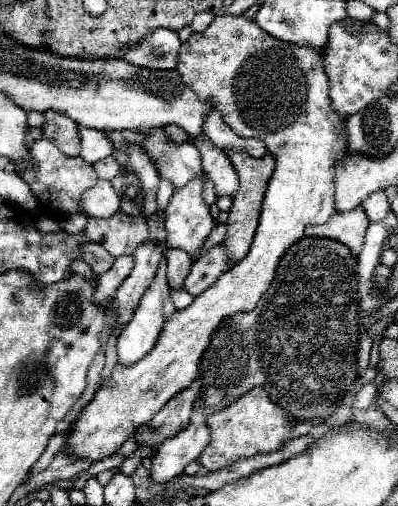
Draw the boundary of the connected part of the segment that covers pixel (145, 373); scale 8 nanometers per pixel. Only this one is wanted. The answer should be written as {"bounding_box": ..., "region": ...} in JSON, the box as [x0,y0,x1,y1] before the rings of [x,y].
{"bounding_box":[65,16,347,462],"region":[[[215,16],[215,20],[205,32],[191,34],[191,38],[181,44],[175,70],[179,72],[183,82],[199,96],[199,100],[217,100],[217,110],[221,112],[223,120],[231,130],[245,138],[263,140],[267,150],[275,156],[275,172],[269,180],[259,226],[247,256],[229,272],[225,272],[215,282],[215,286],[199,294],[187,308],[177,310],[163,326],[155,348],[151,348],[151,352],[147,352],[143,360],[131,366],[115,364],[111,376],[103,380],[103,384],[97,388],[95,398],[71,422],[65,444],[69,456],[75,460],[85,458],[89,462],[97,462],[107,456],[113,456],[123,446],[123,442],[135,434],[139,426],[147,424],[177,392],[185,390],[199,376],[199,362],[217,326],[235,312],[253,310],[271,286],[275,268],[279,266],[279,260],[285,256],[287,248],[291,248],[291,244],[299,242],[305,236],[305,226],[325,224],[335,212],[335,160],[345,152],[347,130],[345,122],[331,108],[331,100],[327,96],[327,74],[323,70],[323,56],[317,50],[275,40],[245,16]]]}

